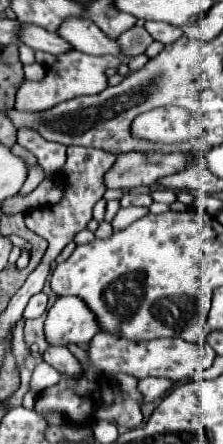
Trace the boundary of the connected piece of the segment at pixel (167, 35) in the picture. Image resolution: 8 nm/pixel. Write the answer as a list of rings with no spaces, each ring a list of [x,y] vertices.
[[[148,21],[146,25],[146,31],[154,37],[154,41],[160,41],[164,45],[170,45],[174,41],[178,41],[182,37],[182,29],[174,27],[174,25],[166,25],[166,23],[152,23]]]

